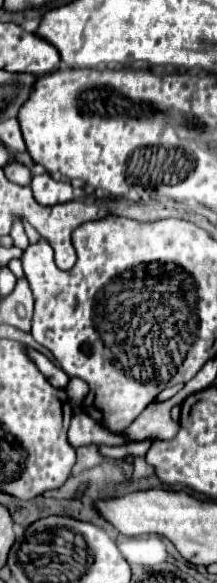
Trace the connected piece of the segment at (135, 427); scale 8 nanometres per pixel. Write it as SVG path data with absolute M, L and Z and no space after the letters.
M180 390L176 396L164 402L152 402L148 408L124 430L124 434L130 440L144 440L144 438L156 438L156 440L172 440L176 432L180 430L180 424L176 424L170 418L172 406L180 404L186 398L186 394Z

